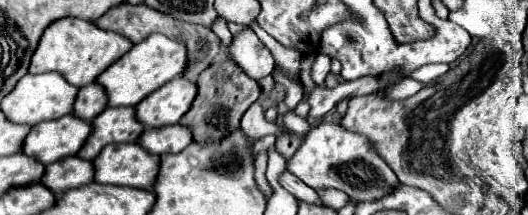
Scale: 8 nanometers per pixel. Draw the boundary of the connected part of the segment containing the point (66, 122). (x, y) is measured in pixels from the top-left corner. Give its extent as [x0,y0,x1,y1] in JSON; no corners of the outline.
[22,114,92,164]

